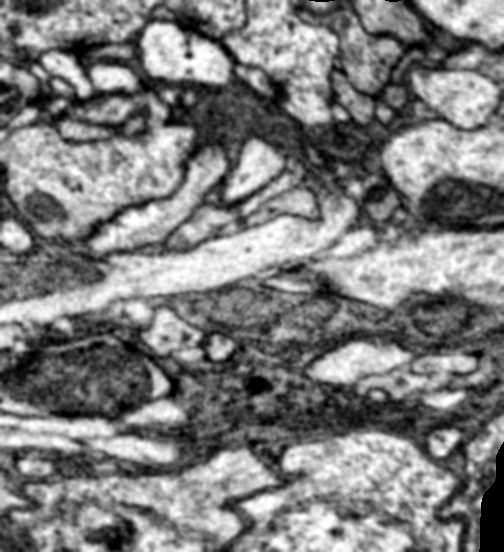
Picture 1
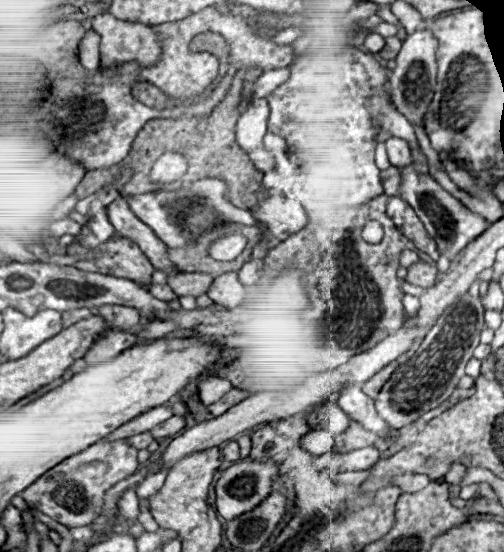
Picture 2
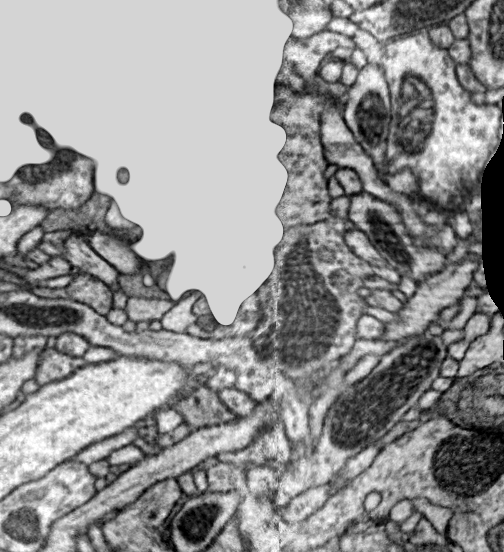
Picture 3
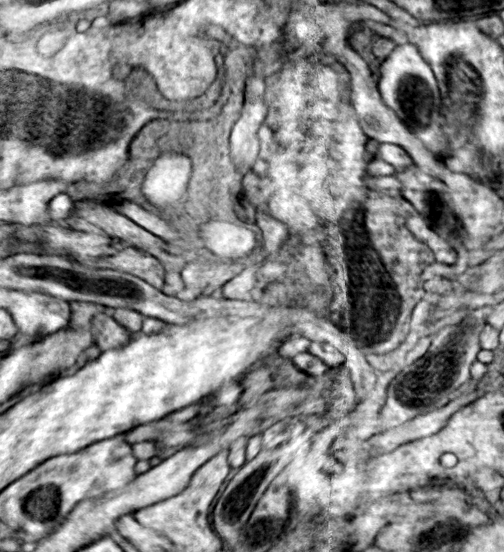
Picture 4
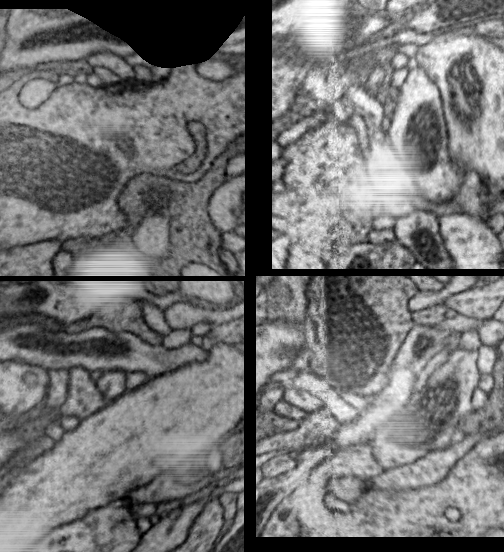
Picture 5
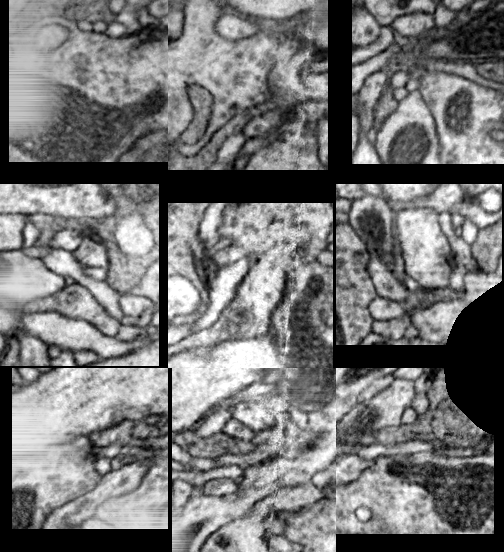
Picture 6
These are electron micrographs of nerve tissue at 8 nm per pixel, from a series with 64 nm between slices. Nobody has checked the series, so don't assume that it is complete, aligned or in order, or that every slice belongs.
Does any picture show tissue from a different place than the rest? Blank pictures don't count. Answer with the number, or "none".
1

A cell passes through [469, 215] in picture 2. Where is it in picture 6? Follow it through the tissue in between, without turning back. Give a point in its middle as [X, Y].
[373, 218]

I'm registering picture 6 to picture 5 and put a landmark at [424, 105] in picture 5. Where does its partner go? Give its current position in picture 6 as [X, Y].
[415, 121]

